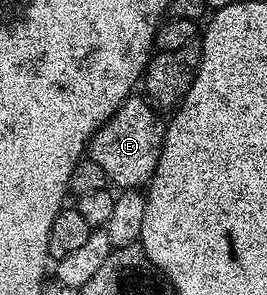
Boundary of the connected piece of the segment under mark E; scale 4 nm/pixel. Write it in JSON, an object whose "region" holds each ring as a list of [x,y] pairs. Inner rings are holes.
{"region":[[[138,95],[128,96],[121,107],[91,135],[89,158],[105,170],[108,181],[116,184],[119,190],[135,190],[150,184],[163,149],[164,121],[159,121],[160,113],[142,95]]]}

